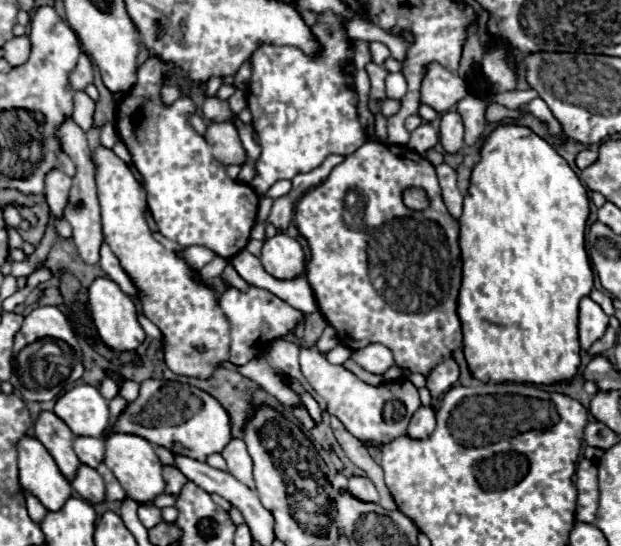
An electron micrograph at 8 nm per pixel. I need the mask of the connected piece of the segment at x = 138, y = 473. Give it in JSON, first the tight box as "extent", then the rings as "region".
{"extent":[104,433,164,503],"region":[[[112,433],[106,439],[106,459],[104,463],[112,469],[116,479],[120,481],[122,489],[126,491],[126,497],[134,499],[136,503],[152,503],[158,495],[164,493],[164,477],[162,477],[162,463],[154,451],[154,447],[136,435],[126,433]]]}

